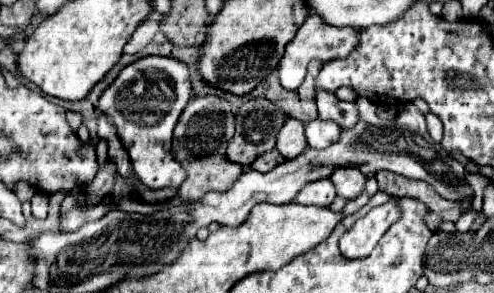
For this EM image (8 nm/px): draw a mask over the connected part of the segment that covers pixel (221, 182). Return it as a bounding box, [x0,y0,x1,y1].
[173,97,243,201]

